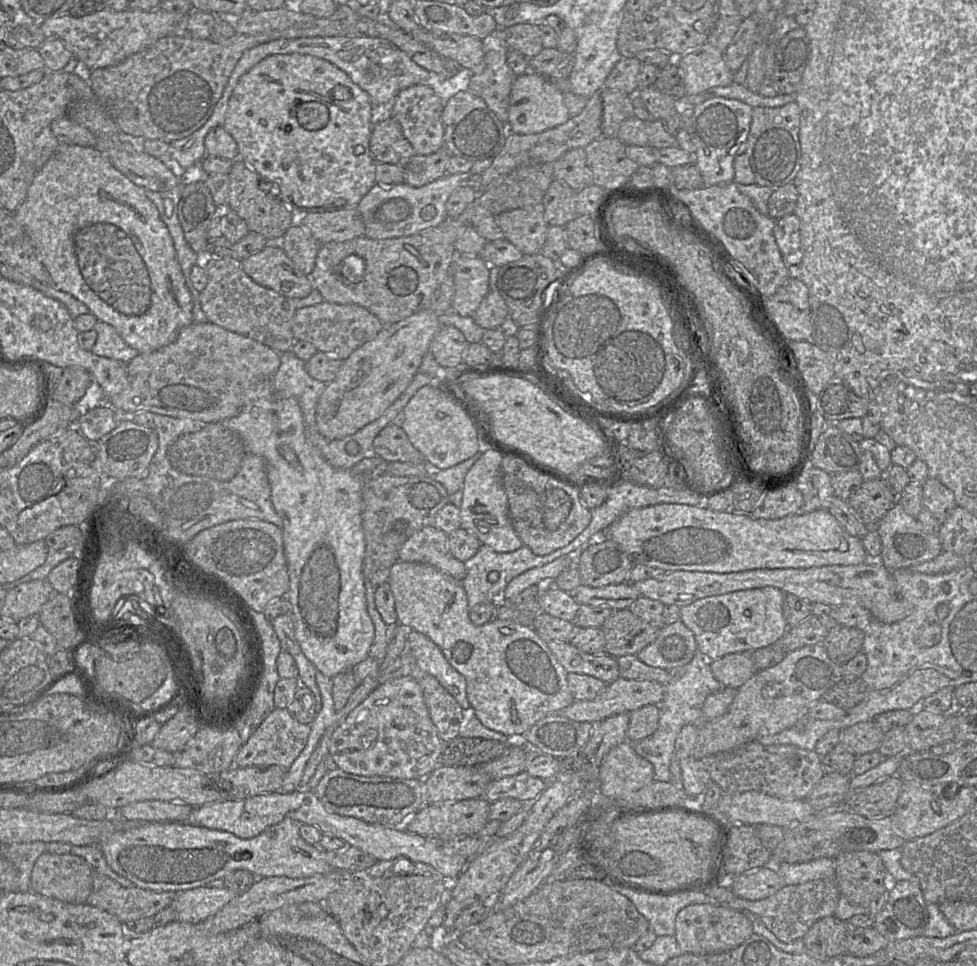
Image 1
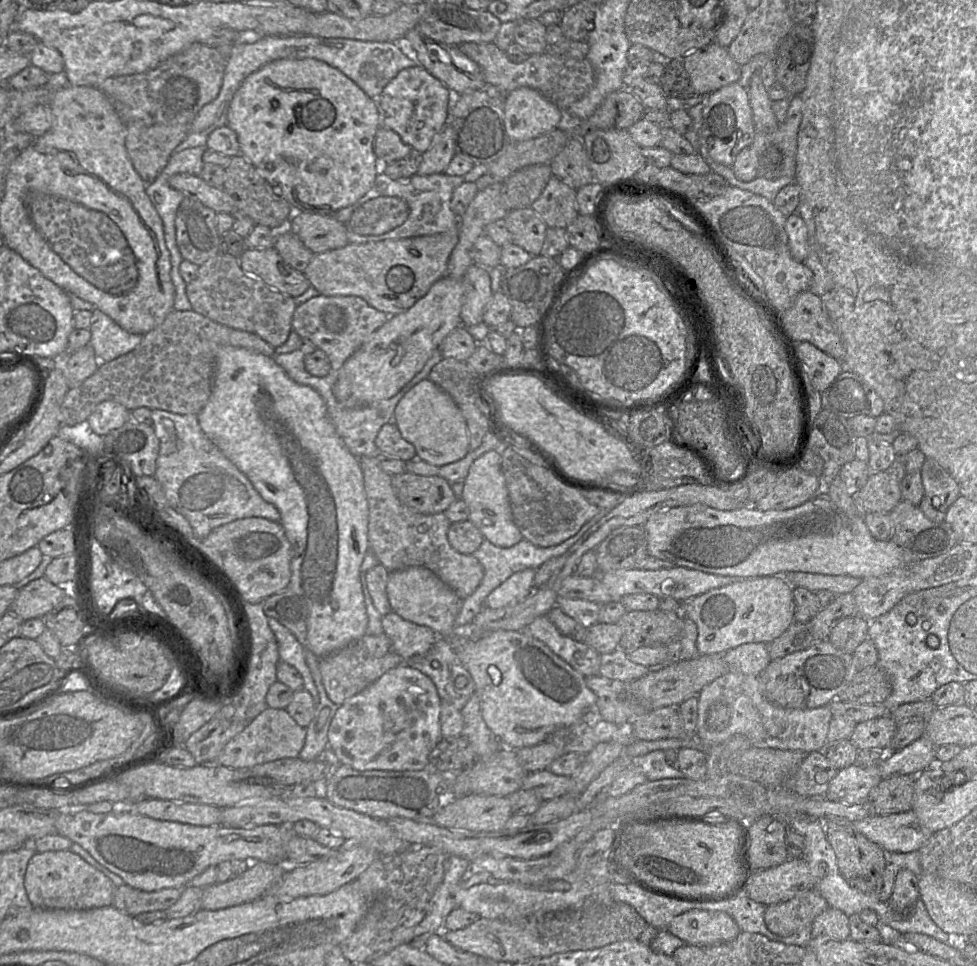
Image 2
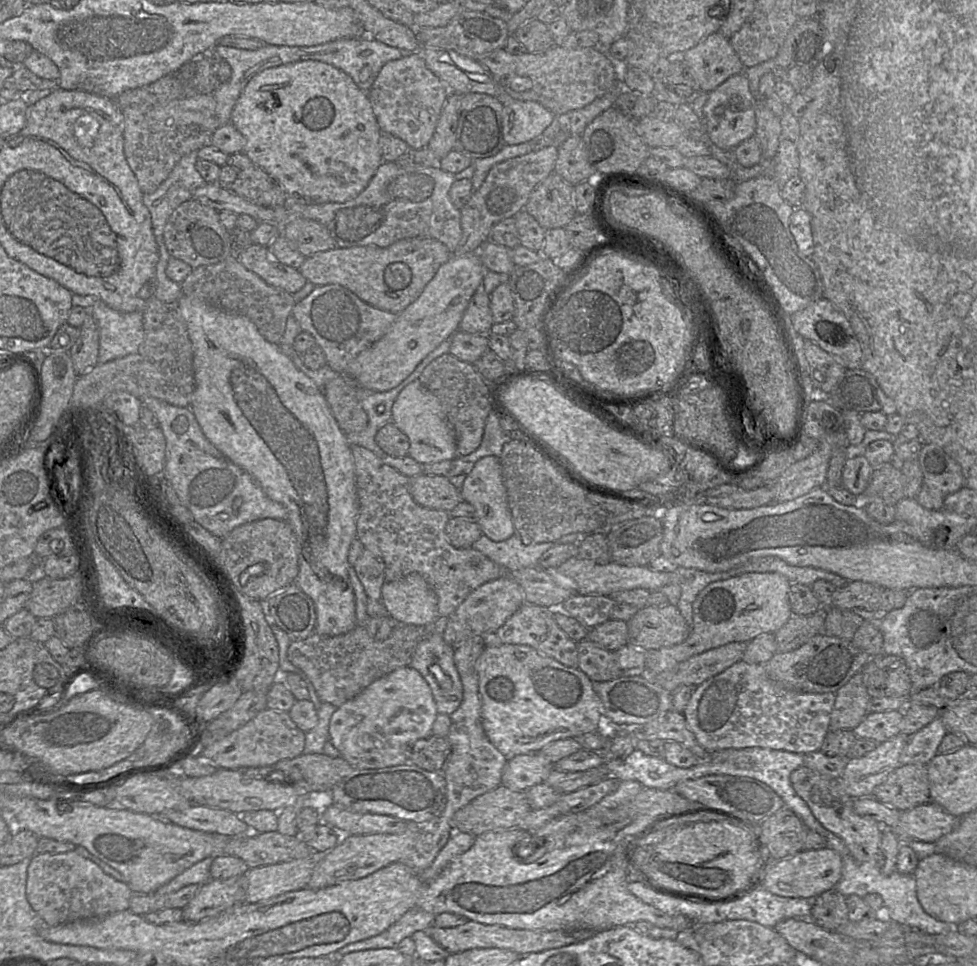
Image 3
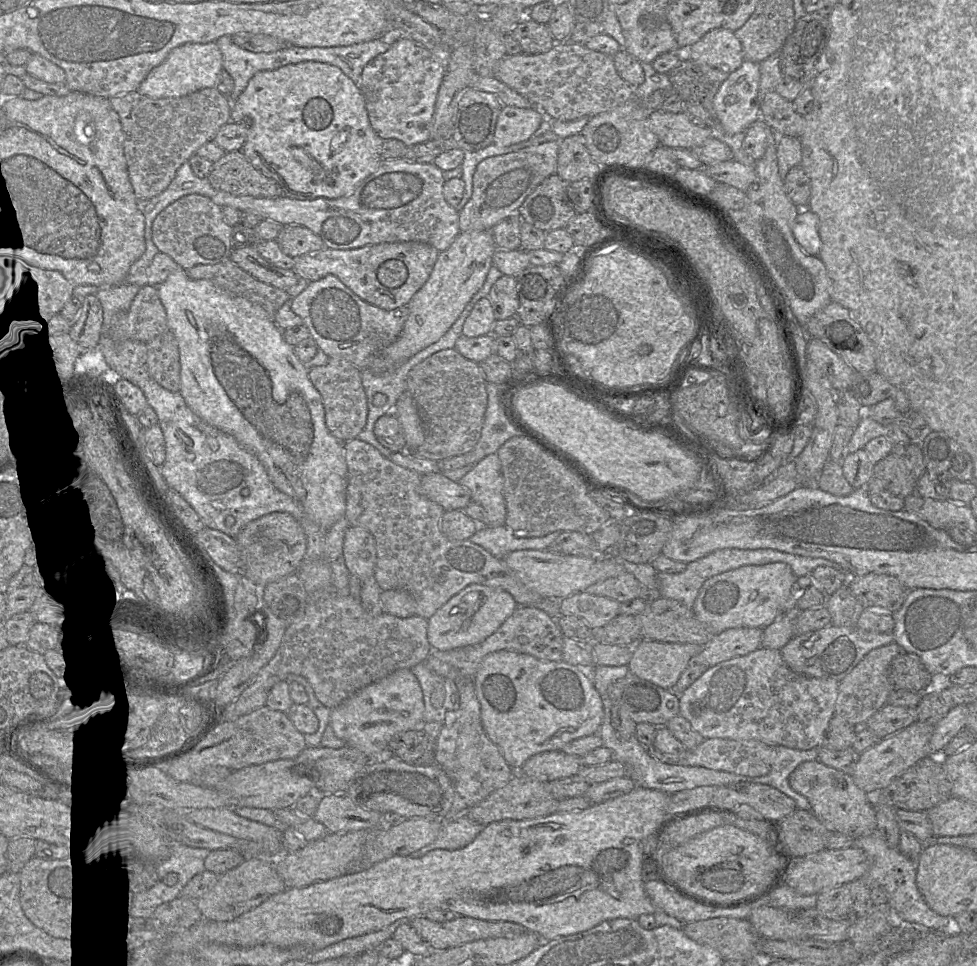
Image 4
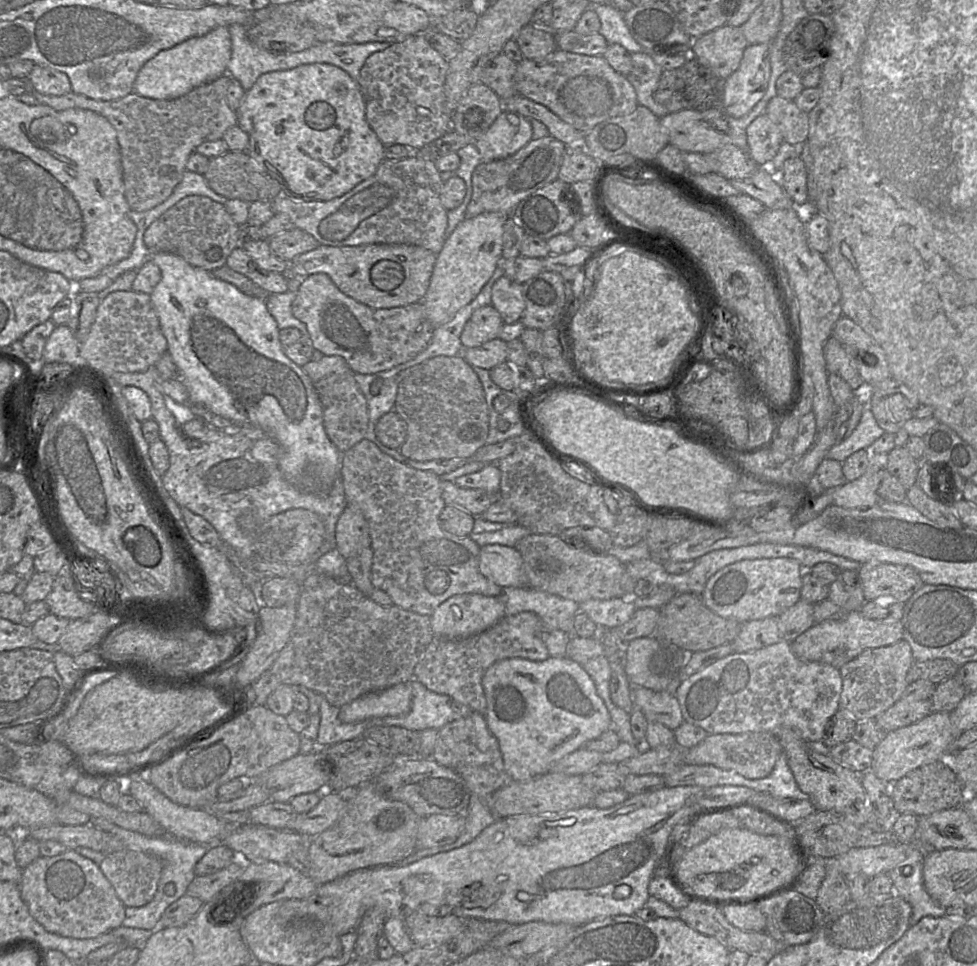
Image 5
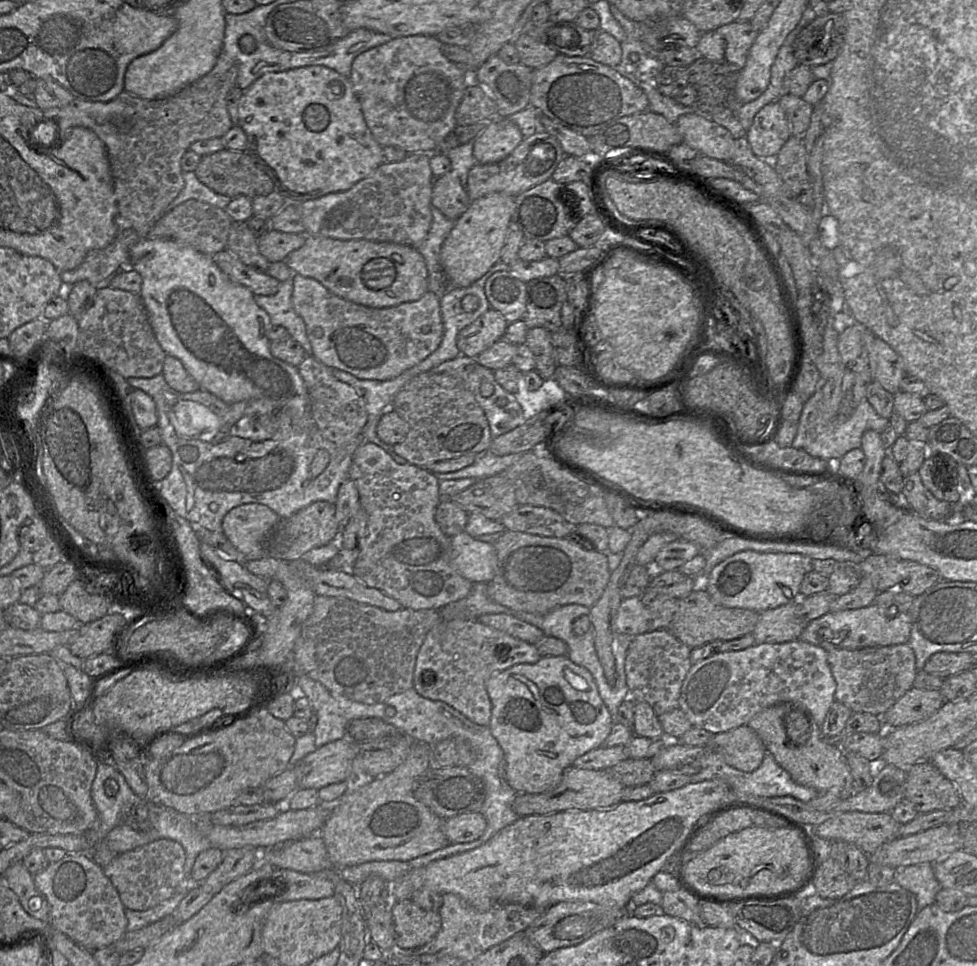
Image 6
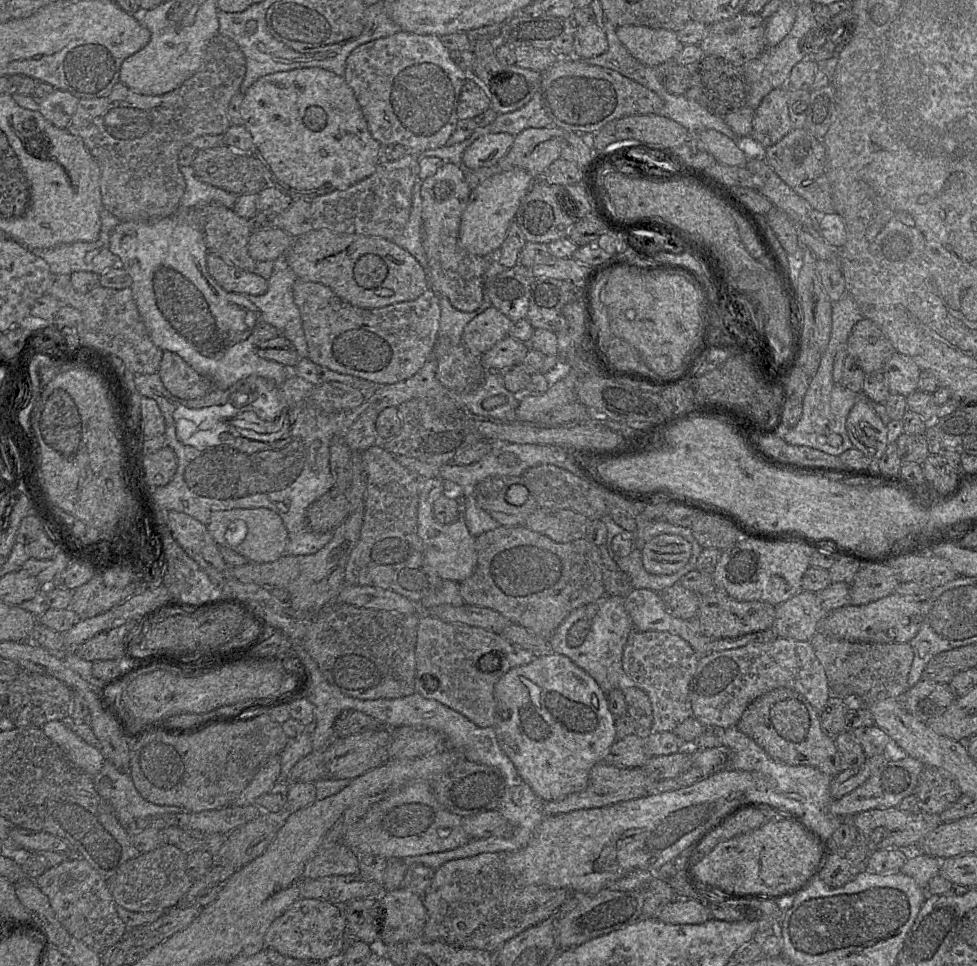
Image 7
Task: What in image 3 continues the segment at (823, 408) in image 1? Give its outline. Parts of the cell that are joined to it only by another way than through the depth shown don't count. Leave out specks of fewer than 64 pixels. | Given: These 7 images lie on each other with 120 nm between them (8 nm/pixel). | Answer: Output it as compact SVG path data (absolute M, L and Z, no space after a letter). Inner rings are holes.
M862 368L846 369L831 392L825 396L840 410L897 413L895 402L880 388L875 377Z

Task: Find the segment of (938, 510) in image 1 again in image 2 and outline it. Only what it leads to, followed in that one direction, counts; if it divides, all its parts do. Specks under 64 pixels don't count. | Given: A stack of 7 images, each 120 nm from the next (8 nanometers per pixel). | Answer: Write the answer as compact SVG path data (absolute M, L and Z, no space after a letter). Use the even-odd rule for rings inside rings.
M926 458L920 472L924 496L931 499L931 504L934 507L945 513L960 496L957 482L945 468L943 468L937 461L931 458Z

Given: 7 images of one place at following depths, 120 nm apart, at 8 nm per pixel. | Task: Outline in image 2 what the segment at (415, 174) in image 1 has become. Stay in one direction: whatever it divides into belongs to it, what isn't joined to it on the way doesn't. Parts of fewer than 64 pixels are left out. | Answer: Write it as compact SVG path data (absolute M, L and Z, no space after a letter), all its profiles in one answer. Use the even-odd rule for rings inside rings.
M446 123L429 149L422 154L416 155L419 155L419 165L416 174L426 176L444 173L455 155L452 126Z

